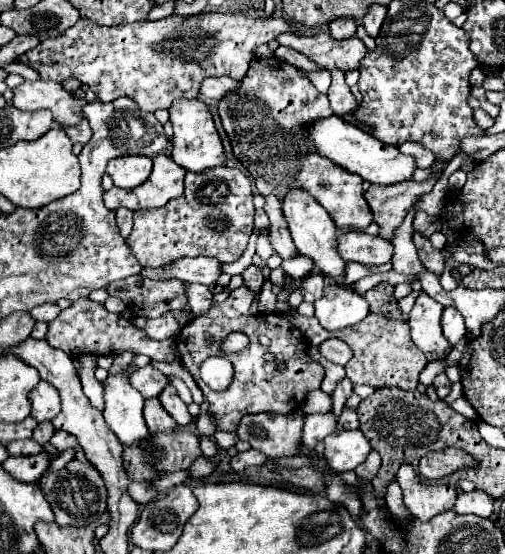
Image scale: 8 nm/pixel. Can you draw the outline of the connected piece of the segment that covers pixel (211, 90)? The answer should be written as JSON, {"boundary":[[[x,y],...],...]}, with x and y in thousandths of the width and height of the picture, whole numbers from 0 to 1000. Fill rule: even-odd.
{"boundary":[[[420,137],[420,141],[404,141],[400,144],[400,155],[396,155],[396,170],[408,173],[408,177],[424,177],[424,181],[436,181],[448,166],[463,162],[471,155],[471,148],[463,148],[459,141],[448,141],[448,137]]]}

